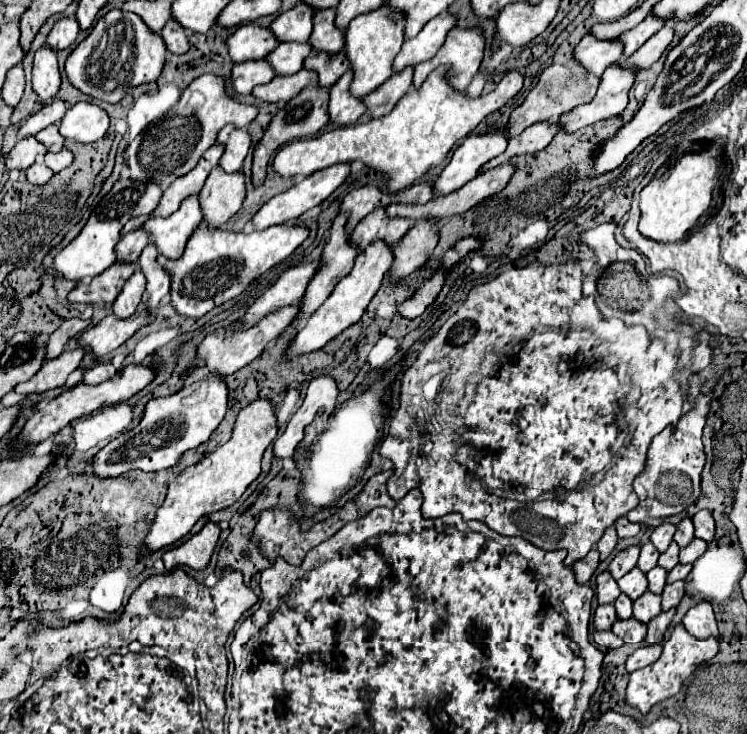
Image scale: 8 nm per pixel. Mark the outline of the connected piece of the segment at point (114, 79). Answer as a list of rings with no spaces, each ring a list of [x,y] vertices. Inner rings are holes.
[[[109,10],[91,28],[89,36],[67,56],[65,72],[69,82],[83,94],[105,100],[119,102],[127,88],[155,82],[165,64],[165,44],[159,34],[153,34],[139,16],[123,10]]]

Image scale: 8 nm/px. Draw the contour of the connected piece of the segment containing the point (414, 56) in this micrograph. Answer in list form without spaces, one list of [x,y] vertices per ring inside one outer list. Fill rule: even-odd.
[[[445,12],[439,18],[433,18],[429,24],[425,24],[425,28],[415,38],[405,40],[401,52],[397,54],[397,58],[393,62],[393,70],[399,72],[407,66],[415,66],[419,62],[433,58],[437,54],[437,50],[441,48],[441,44],[445,42],[447,32],[453,26],[457,26],[457,14]]]

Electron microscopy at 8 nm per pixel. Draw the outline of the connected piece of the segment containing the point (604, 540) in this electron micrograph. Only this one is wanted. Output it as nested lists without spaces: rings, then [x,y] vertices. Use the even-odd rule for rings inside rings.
[[[611,526],[611,528],[607,528],[607,532],[601,536],[601,540],[597,542],[597,550],[599,550],[599,554],[601,554],[601,560],[605,560],[613,550],[615,550],[615,546],[617,546],[617,532],[615,532],[615,528]]]

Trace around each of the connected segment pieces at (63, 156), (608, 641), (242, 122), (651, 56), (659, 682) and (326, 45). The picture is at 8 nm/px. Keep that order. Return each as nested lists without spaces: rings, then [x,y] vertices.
[[[61,150],[61,152],[57,152],[57,154],[47,154],[47,156],[45,156],[45,164],[47,164],[55,174],[61,172],[63,168],[67,168],[71,162],[73,162],[73,154],[71,154],[69,150]]]
[[[605,630],[605,632],[595,632],[593,634],[593,640],[597,646],[603,646],[607,650],[615,650],[615,648],[621,648],[623,646],[623,640],[619,636],[615,636],[611,630]]]
[[[203,74],[185,88],[179,102],[161,120],[153,122],[127,146],[127,166],[131,170],[131,178],[139,182],[155,182],[165,190],[175,178],[185,176],[197,166],[203,152],[215,144],[223,126],[233,124],[237,128],[245,128],[255,116],[255,106],[241,104],[227,96],[225,80],[221,76]]]
[[[669,22],[665,28],[661,28],[655,36],[651,36],[631,58],[621,60],[625,66],[635,66],[637,70],[641,68],[649,68],[653,62],[657,62],[661,58],[661,54],[667,50],[667,46],[671,44],[675,30],[673,30],[675,22]]]
[[[675,626],[669,640],[665,642],[663,646],[663,654],[661,658],[651,664],[651,666],[645,666],[643,670],[635,670],[631,672],[631,678],[629,678],[629,686],[627,686],[627,702],[635,708],[639,708],[643,714],[647,714],[653,704],[661,702],[661,700],[667,700],[671,696],[675,696],[683,682],[701,666],[705,664],[709,658],[713,658],[719,650],[719,643],[717,637],[710,636],[705,640],[695,640],[693,636],[689,636],[683,626]]]
[[[335,8],[319,10],[313,18],[313,34],[309,44],[315,52],[335,54],[343,48],[343,30],[335,28]]]

